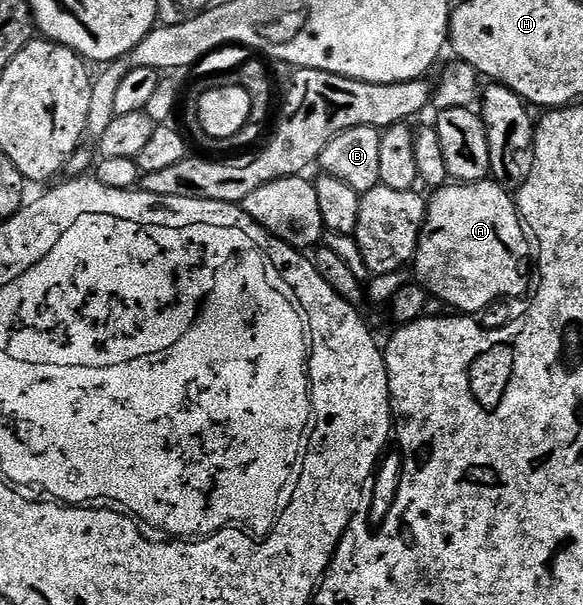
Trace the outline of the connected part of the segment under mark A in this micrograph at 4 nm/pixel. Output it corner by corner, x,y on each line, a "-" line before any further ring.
488,178
475,184
448,182
432,196
413,259
417,283
459,314
479,314
498,300
525,295
533,244
512,193

